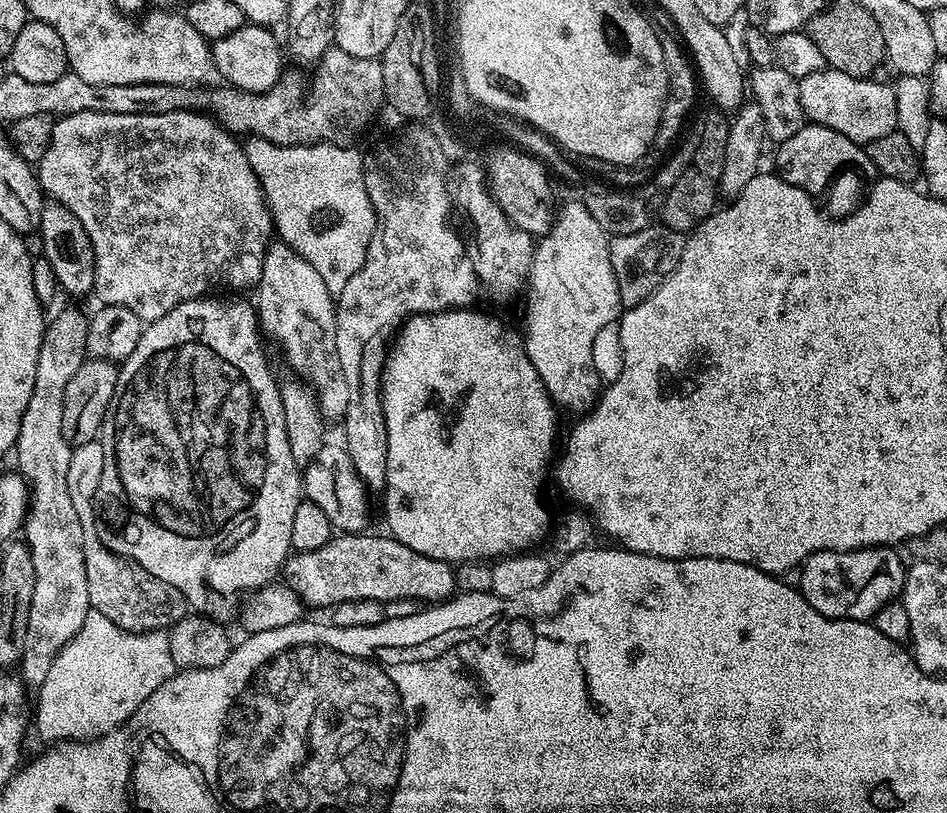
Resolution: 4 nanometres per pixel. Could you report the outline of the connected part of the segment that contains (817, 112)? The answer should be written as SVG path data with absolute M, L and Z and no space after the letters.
M828 66L801 79L799 87L801 106L811 123L838 130L858 145L867 146L897 131L896 93L891 83L879 84L876 78L856 79Z

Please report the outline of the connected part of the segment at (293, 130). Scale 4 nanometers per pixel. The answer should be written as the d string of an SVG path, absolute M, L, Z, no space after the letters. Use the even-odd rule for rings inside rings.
M331 46L315 61L313 68L316 69L312 72L312 85L305 96L299 74L288 71L267 92L244 92L231 86L196 86L191 92L194 99L200 100L199 107L211 113L233 134L245 128L248 134L263 137L270 134L277 142L352 142L371 122L376 107L384 100L379 59L356 58L354 54L346 54L346 50Z

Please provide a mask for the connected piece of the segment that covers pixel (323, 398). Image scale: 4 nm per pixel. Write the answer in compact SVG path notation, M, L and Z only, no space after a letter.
M272 242L264 254L264 265L258 284L259 287L264 287L260 292L260 304L258 303L259 323L265 329L272 328L277 342L284 347L284 356L288 359L289 366L296 370L295 375L303 378L314 389L316 400L320 404L320 414L325 421L343 421L346 406L350 402L350 390L346 386L346 374L342 374L342 362L338 362L334 312L329 301L328 304L324 301L324 296L329 295L329 290L318 275L318 270L314 270L314 266L310 266L310 262L306 262L306 258L298 255L289 244Z

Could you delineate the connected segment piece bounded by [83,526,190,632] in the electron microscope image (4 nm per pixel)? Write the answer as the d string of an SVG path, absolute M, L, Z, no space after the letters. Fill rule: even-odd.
M86 526L83 532L88 598L93 611L128 632L163 631L189 613L188 601L177 587L155 578L127 557L112 552L102 542L97 527Z

